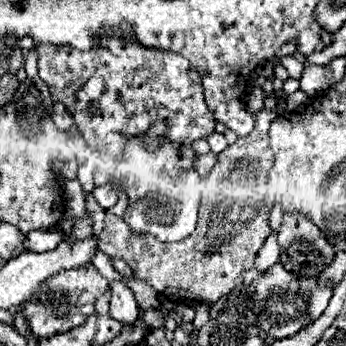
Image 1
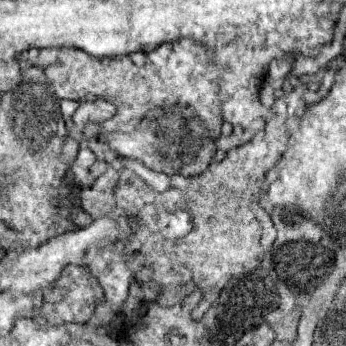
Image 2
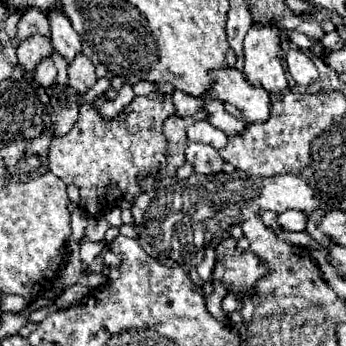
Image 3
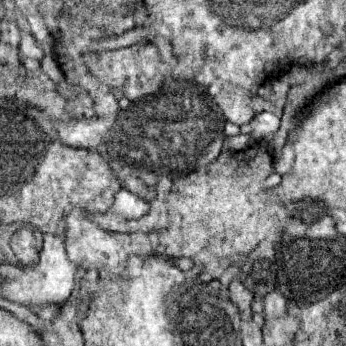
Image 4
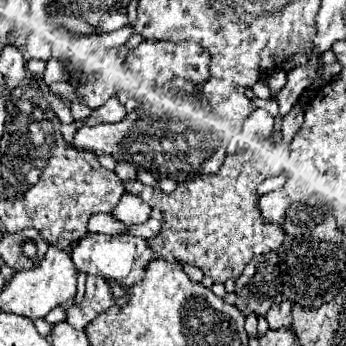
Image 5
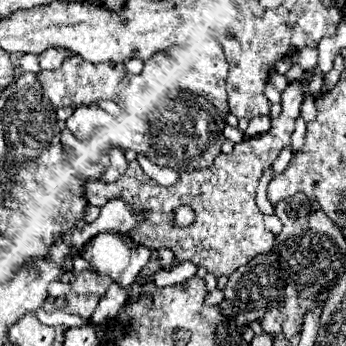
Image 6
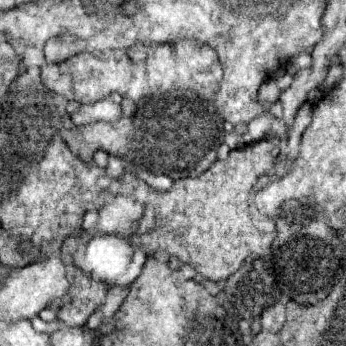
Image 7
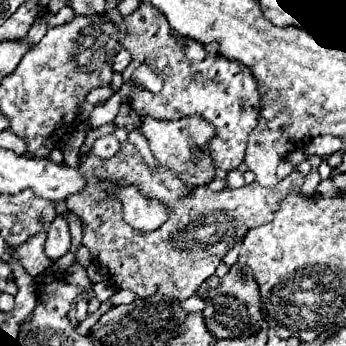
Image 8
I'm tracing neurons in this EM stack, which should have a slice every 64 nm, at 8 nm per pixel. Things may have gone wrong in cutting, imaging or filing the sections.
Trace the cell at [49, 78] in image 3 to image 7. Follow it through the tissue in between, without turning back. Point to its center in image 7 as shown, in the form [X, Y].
[274, 319]

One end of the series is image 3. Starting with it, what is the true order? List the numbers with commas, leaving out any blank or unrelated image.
3, 4, 5, 7, 6, 2, 8, 1

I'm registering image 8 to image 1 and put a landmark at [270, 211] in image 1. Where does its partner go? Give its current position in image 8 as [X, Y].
[226, 257]

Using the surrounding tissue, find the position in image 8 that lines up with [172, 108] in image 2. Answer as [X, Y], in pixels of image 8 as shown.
[209, 119]

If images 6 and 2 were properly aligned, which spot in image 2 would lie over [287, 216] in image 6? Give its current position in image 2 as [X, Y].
[282, 222]

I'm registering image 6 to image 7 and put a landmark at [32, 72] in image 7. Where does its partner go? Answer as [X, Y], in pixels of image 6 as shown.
[27, 78]

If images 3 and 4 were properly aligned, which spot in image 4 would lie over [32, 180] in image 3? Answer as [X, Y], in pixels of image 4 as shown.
[312, 197]

